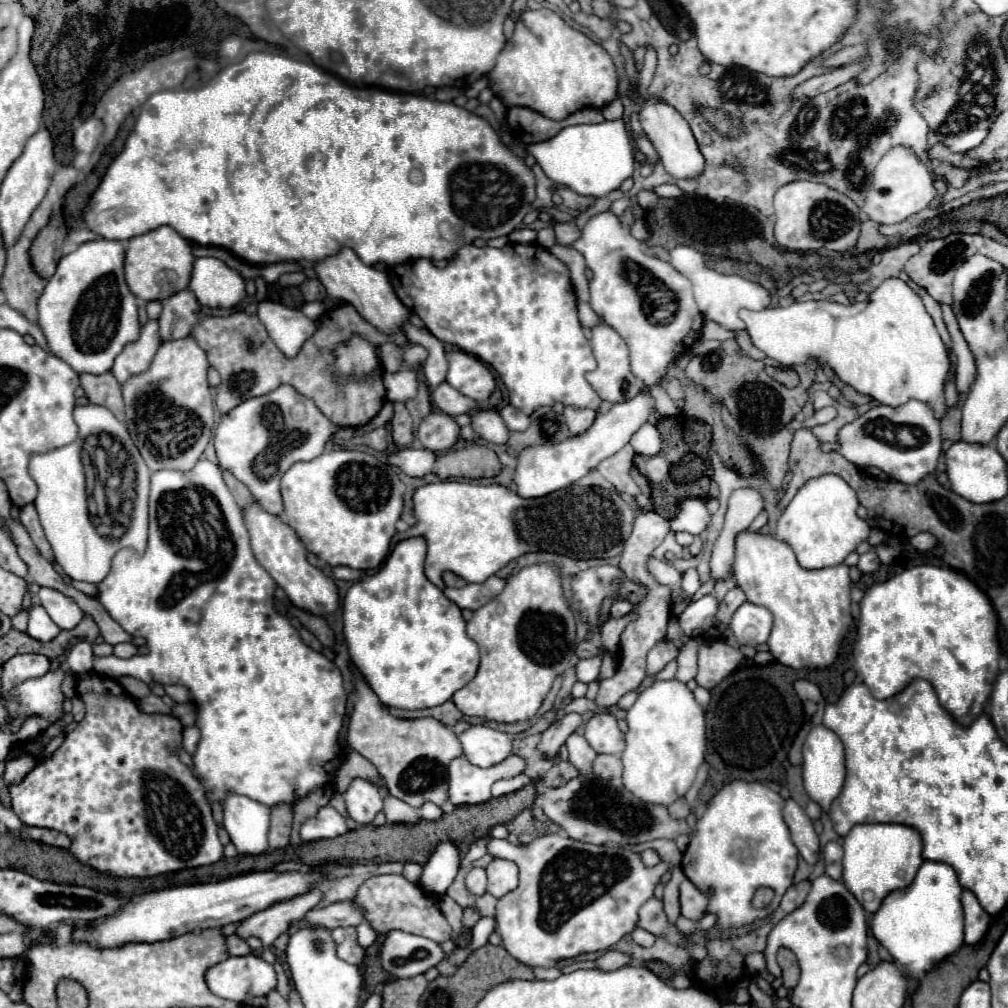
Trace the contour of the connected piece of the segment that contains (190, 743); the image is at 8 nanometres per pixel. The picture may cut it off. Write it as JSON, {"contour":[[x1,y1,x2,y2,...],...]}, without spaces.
{"contour":[[189,726,183,730,183,748,193,754,195,752,195,746,197,746,197,740,199,740,199,732,197,732,197,726]]}

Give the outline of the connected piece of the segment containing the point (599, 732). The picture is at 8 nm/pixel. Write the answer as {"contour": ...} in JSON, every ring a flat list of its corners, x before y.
{"contour":[[599,712,585,724,585,740,597,754,613,754,621,756,625,744,621,740,621,730,617,728,617,720,611,714]]}

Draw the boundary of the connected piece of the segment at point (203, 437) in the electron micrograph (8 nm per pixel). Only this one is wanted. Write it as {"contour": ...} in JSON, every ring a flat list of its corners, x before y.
{"contour":[[187,336,163,342,147,372,131,376,123,384,127,430,151,472,187,472,201,458,213,428,213,404,207,384,207,356]]}

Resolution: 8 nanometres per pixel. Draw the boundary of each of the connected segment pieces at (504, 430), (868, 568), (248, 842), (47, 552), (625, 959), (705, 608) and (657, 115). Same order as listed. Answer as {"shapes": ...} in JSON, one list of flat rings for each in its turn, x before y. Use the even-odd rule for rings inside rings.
{"shapes":[[[481,410,473,414,471,426,477,432,477,436,481,436,487,442,505,444,509,440,509,428,505,426,497,410]],[[873,550,861,554,857,568,859,568,861,574,871,574,871,572,875,572,875,570,879,568,879,558,877,558,877,554,875,554]],[[231,794,223,806,225,830,239,854,259,856,269,850,269,806,247,796]],[[33,504,23,506,19,516,21,516,21,524,27,528,27,532,29,532,31,540,33,540,33,544,37,546,37,550,41,552,41,556,53,564,55,558,53,558,53,552,51,552,49,542,45,540,45,534,43,534,43,528,41,528,41,524,39,524,39,516,37,516,35,506,33,506]],[[609,950,597,960,597,966,601,970,617,970,617,968,623,968,623,966,629,966,629,964,631,964,631,956,617,952,617,950]],[[705,594,683,610,683,614,679,616,679,626,687,636,699,636,709,628,713,628,717,608,719,608,717,598,711,594]],[[649,96,641,110,639,110,639,120,641,120,641,126,647,134,647,138,651,140,651,144,655,146,657,154,659,154,659,160,663,162,665,170,675,176,675,178,693,178,697,174,703,172,703,156,697,148,697,142,689,130,689,124,681,118,681,114,669,106,667,102,655,98,655,96]]]}

